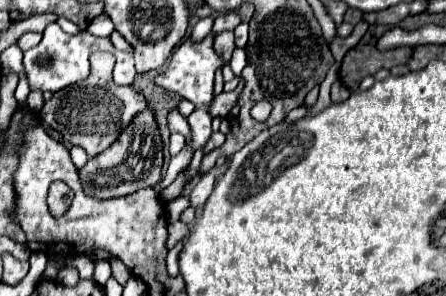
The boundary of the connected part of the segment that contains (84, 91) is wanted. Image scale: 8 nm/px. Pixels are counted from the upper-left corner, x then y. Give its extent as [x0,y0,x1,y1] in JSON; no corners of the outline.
[41,53,147,157]

